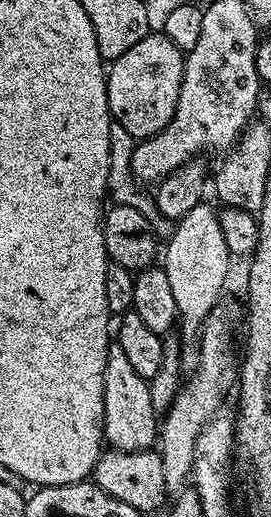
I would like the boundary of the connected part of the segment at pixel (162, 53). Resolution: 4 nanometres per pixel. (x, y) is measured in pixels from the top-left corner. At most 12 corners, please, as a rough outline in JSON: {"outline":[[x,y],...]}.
{"outline":[[136,41],[106,72],[110,118],[151,139],[176,113],[186,61]]}

